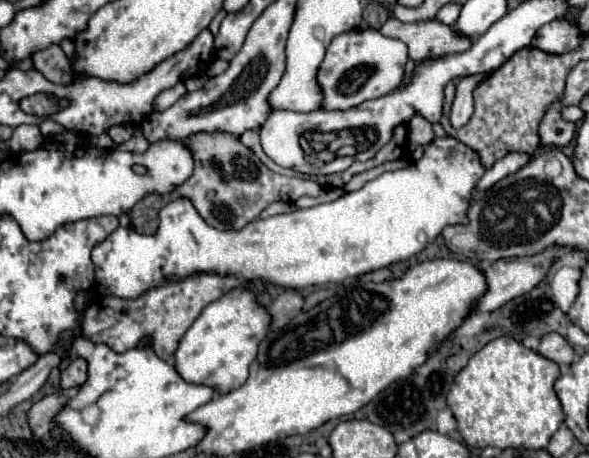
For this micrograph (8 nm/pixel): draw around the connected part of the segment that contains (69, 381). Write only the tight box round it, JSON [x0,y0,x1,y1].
[62,358,88,388]

